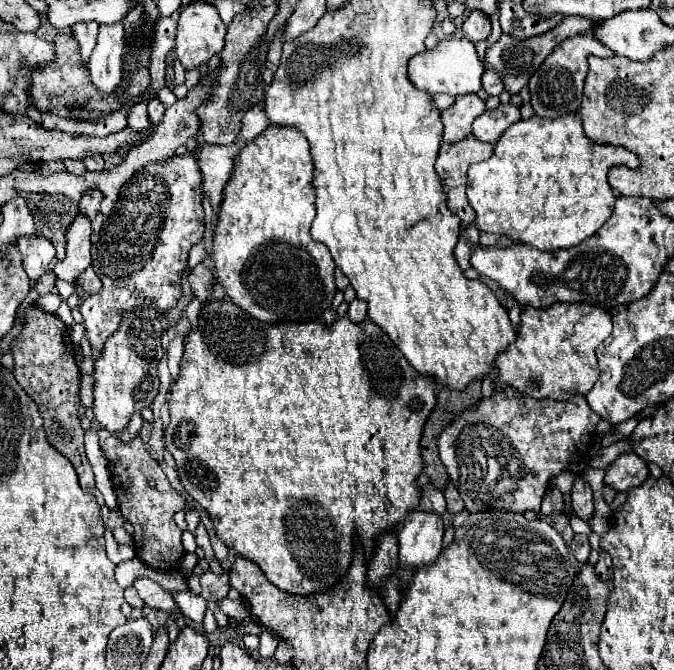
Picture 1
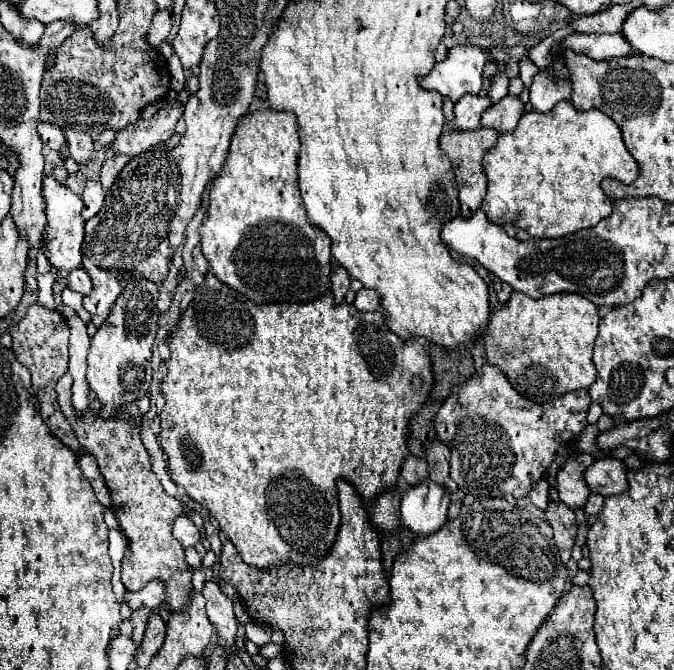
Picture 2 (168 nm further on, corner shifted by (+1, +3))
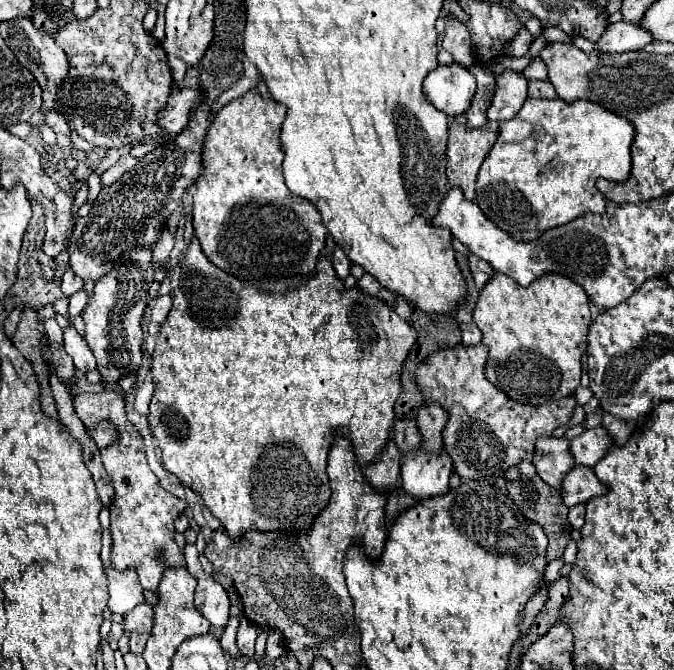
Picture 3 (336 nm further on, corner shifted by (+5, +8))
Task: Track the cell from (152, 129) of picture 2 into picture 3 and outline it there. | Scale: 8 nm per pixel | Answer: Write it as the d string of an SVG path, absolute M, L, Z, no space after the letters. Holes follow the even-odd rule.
M183 87L183 89L173 89L173 93L167 99L167 105L159 111L157 125L169 133L169 135L179 135L183 127L189 121L189 113L199 105L199 87Z

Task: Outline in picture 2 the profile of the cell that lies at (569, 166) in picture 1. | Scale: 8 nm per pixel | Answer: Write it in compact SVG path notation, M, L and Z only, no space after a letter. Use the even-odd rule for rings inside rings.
M559 102L551 112L525 112L513 132L499 134L497 144L485 154L483 168L487 174L487 194L483 212L495 224L515 224L533 238L561 238L577 230L599 224L611 214L611 200L601 190L601 180L613 178L631 184L637 178L637 162L625 148L621 128L603 112L579 112L571 102Z

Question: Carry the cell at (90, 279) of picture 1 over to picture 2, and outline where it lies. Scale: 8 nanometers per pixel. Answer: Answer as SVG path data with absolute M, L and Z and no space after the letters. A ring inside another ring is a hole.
M75 268L71 274L69 274L69 284L67 284L69 290L73 292L81 292L83 296L91 292L91 280L87 276L87 272L83 272L83 268Z

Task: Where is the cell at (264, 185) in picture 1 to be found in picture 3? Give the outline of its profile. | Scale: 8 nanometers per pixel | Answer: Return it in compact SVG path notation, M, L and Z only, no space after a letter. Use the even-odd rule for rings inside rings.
M251 89L247 91L241 99L235 99L231 103L227 103L223 109L217 111L215 115L215 121L211 123L209 131L207 131L207 137L205 137L205 145L203 145L203 175L197 179L195 183L195 191L193 191L193 227L195 227L195 235L203 247L203 253L207 255L207 259L217 265L219 269L227 271L229 275L233 273L233 277L239 277L241 281L273 281L273 279L291 279L291 277L311 277L315 275L315 265L317 265L317 259L319 259L319 253L321 249L325 247L325 237L327 237L327 231L325 231L325 225L321 221L321 215L315 207L293 207L295 205L295 195L291 195L291 191L287 189L285 181L283 181L283 171L281 171L281 165L283 165L283 147L281 147L281 125L285 121L285 107L275 103L273 99L263 99L257 89Z

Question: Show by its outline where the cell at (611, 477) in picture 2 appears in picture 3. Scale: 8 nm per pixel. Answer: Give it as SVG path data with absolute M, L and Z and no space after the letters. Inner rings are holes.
M575 465L563 481L561 495L567 507L573 507L577 503L587 503L587 499L603 495L603 493L607 493L607 485L595 477L593 469L585 465Z

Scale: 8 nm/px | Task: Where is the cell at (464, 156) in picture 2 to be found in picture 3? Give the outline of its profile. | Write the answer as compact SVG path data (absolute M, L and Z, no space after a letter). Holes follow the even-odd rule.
M463 123L449 127L447 139L447 179L451 187L461 187L468 200L475 199L477 171L497 141L497 131L489 125L471 129Z

